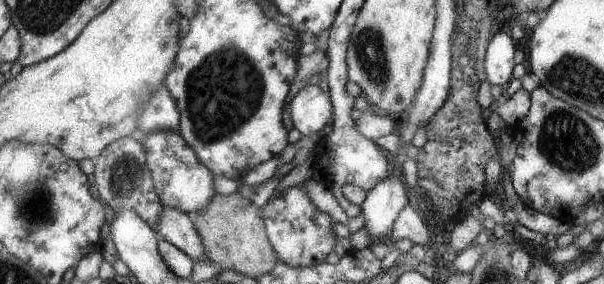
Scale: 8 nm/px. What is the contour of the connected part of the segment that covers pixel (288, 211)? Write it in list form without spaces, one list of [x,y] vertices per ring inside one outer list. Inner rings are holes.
[[[301,183],[287,188],[279,196],[271,196],[263,206],[263,220],[265,232],[271,242],[278,261],[290,267],[313,267],[327,256],[333,248],[335,238],[331,232],[331,218],[329,214],[317,210],[311,200],[307,198]]]

